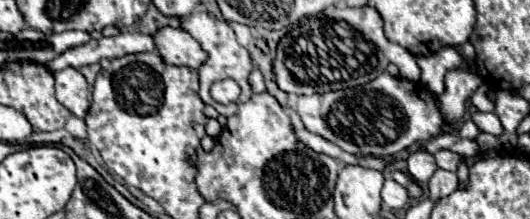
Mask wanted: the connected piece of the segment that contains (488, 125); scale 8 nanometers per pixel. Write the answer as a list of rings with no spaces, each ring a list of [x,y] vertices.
[[[474,113],[472,115],[472,121],[478,125],[478,129],[486,131],[486,133],[492,133],[492,135],[500,135],[502,133],[502,125],[500,125],[500,119],[496,117],[496,113]]]

